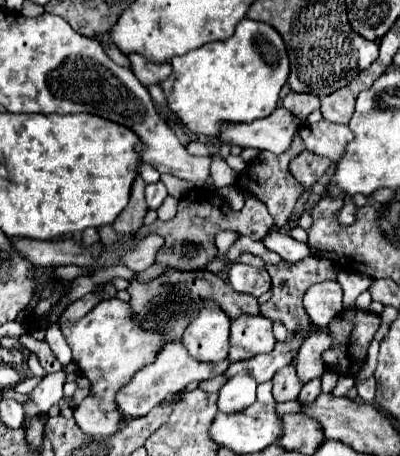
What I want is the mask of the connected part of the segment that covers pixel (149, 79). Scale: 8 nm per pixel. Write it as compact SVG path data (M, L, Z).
M127 55L127 59L131 61L131 71L135 73L135 77L147 87L147 85L155 85L161 83L163 79L167 79L171 75L171 65L169 63L153 63L149 59L145 59L143 55Z

